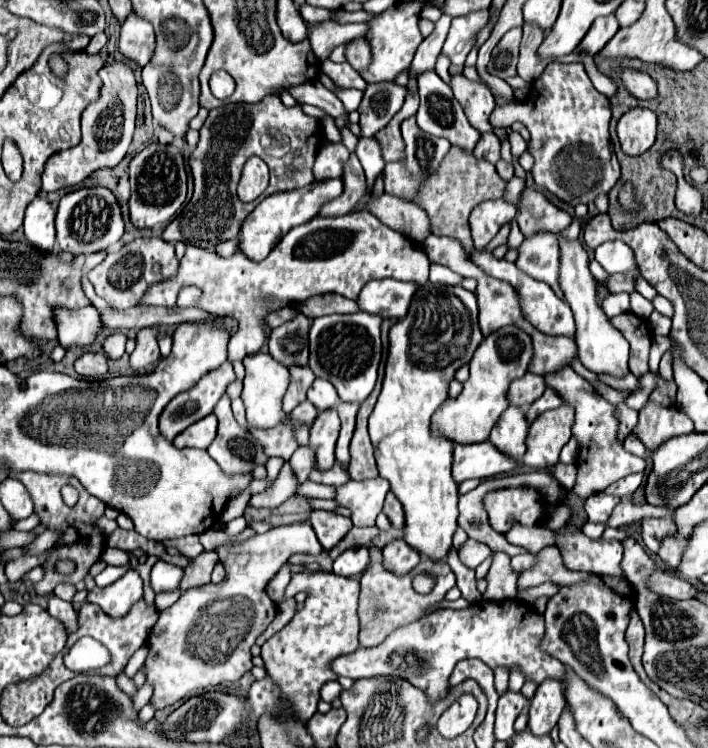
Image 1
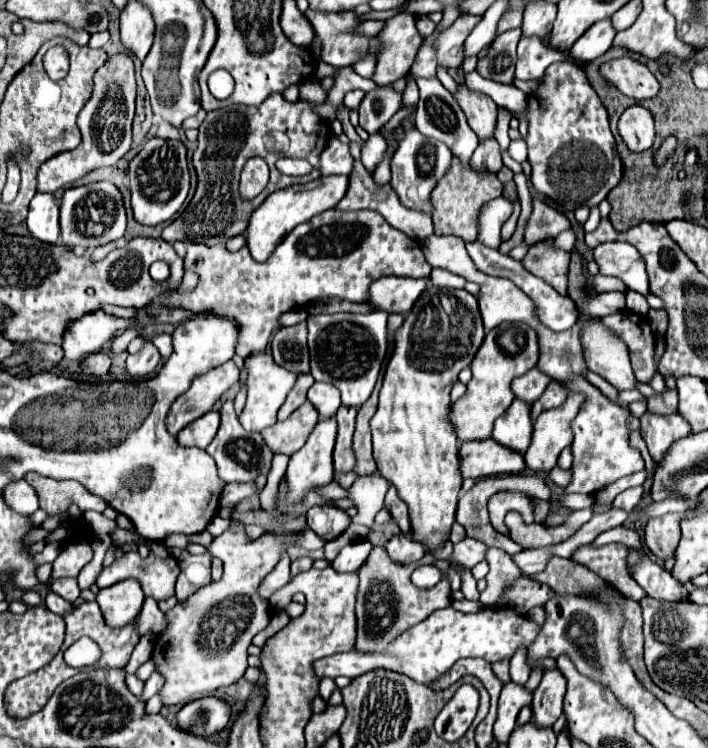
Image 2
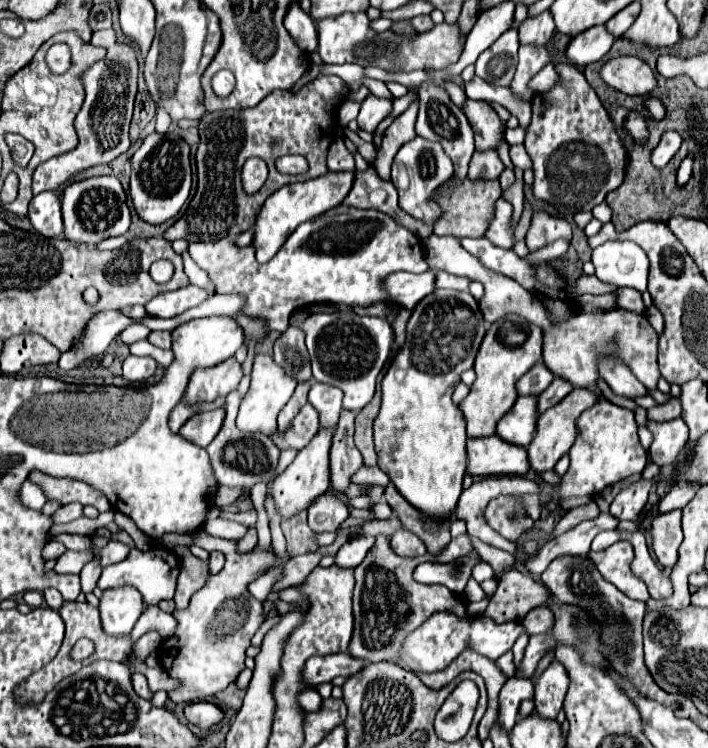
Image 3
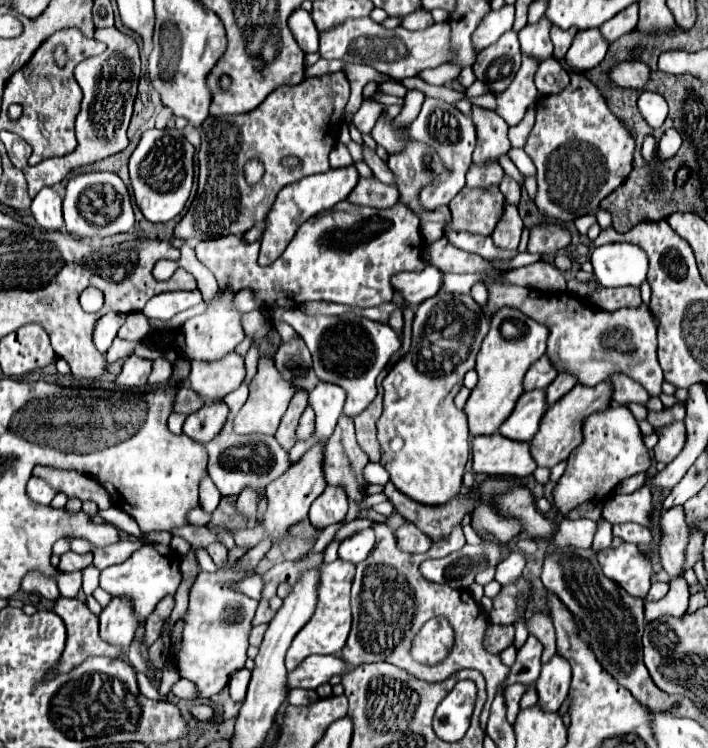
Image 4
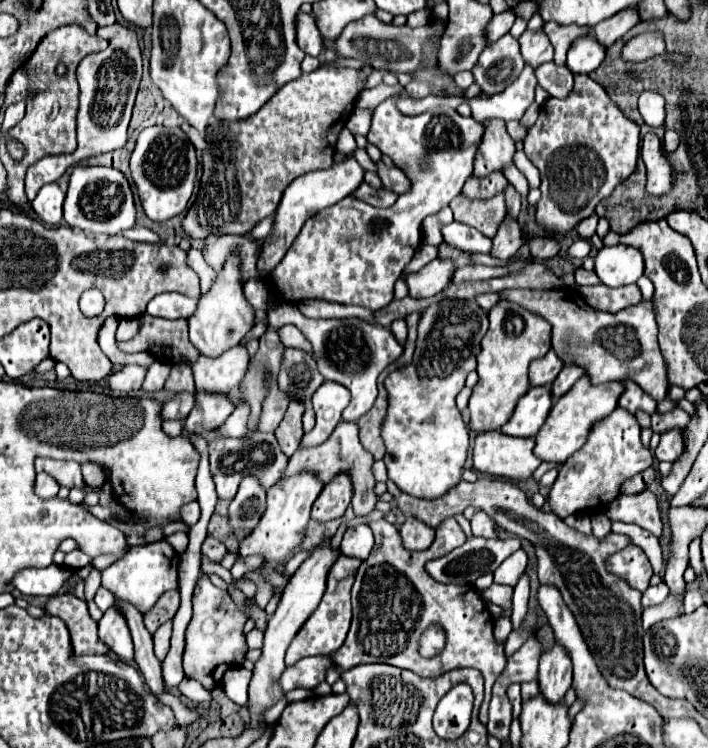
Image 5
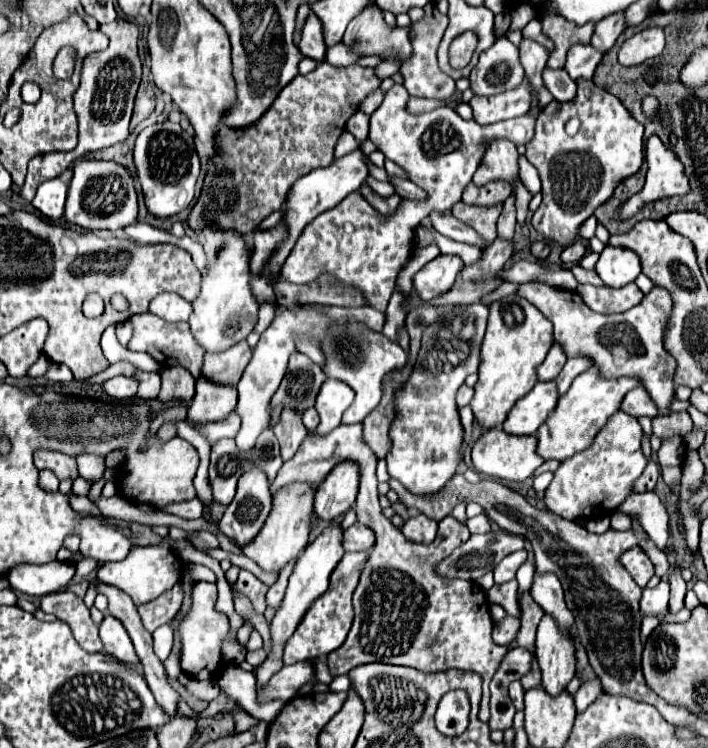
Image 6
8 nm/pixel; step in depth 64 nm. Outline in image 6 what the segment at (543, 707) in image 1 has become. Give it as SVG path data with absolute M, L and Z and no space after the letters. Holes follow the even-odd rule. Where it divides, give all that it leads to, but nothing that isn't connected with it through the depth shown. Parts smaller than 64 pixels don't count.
M544 616L536 634L536 658L542 672L542 688L550 696L566 690L576 672L576 656L570 636L564 636L550 616Z

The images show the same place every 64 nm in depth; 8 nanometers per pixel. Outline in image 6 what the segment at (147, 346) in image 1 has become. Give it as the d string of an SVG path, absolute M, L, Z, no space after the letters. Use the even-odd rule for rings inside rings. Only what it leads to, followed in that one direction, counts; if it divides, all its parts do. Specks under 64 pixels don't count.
M114 376L108 382L104 382L104 392L114 402L130 402L136 398L138 382L134 376Z

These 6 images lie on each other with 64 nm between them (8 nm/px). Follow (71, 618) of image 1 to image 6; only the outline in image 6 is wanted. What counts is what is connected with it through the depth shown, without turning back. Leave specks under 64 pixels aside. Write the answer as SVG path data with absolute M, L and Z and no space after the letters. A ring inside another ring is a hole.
M48 562L48 564L18 564L8 572L8 582L12 590L46 596L62 590L74 576L76 566L72 562Z

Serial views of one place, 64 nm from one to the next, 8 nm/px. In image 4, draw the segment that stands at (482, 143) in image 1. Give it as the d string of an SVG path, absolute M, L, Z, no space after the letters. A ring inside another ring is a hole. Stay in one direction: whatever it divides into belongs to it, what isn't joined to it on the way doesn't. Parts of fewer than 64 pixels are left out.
M484 162L484 164L472 164L466 174L466 186L468 188L486 188L492 184L500 184L504 176L504 170L498 162Z

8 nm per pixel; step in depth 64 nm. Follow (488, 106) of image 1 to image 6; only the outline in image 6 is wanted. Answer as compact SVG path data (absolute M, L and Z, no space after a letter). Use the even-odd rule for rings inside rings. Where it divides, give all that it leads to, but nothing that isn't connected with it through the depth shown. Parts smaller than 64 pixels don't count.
M506 138L490 140L486 146L486 158L482 158L480 168L476 170L472 182L482 186L490 180L508 180L512 184L514 176L518 174L518 152L516 146Z

